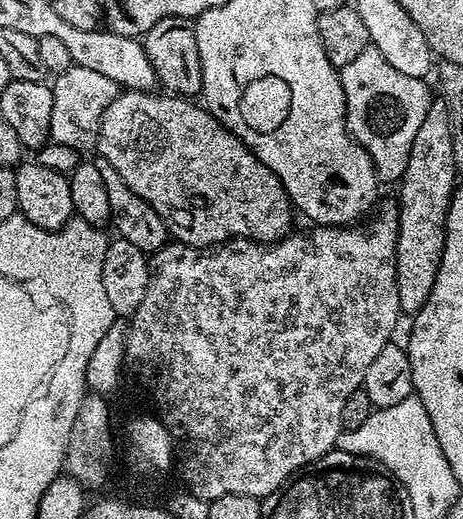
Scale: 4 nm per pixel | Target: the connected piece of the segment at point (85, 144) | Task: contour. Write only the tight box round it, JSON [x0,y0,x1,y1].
[50,64,121,151]

